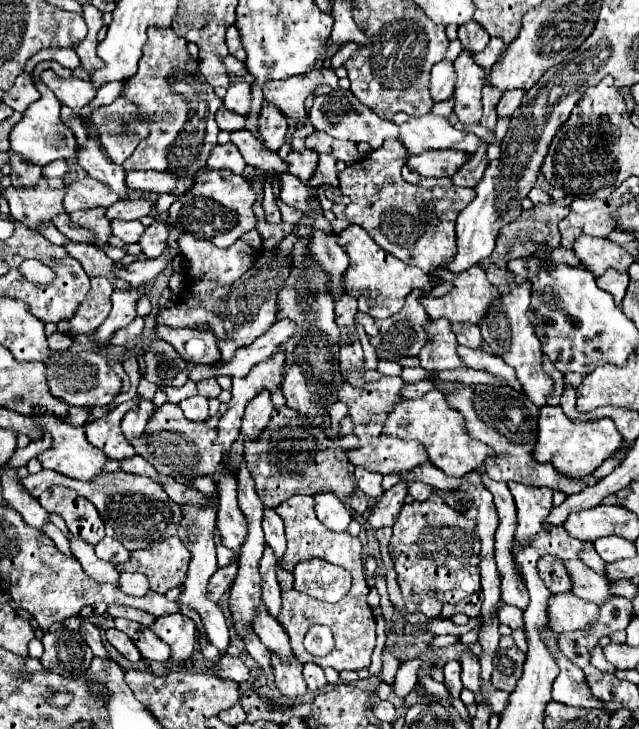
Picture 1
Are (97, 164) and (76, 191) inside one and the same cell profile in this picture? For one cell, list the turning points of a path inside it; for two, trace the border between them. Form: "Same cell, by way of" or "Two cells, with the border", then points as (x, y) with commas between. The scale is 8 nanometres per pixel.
Two cells, with the border (88, 176), (104, 183), (105, 187), (108, 187), (109, 191), (112, 191), (113, 195), (117, 196), (117, 199)

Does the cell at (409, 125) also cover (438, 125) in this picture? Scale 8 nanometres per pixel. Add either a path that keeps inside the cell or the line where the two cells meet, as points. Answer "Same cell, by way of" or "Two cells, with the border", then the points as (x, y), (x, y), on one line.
Same cell, by way of (424, 123)

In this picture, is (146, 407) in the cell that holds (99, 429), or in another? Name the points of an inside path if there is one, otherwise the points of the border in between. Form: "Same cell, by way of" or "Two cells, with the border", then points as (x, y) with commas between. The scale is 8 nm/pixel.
Two cells, with the border (132, 444), (122, 434), (121, 424), (124, 416), (132, 408), (139, 407), (139, 397)

